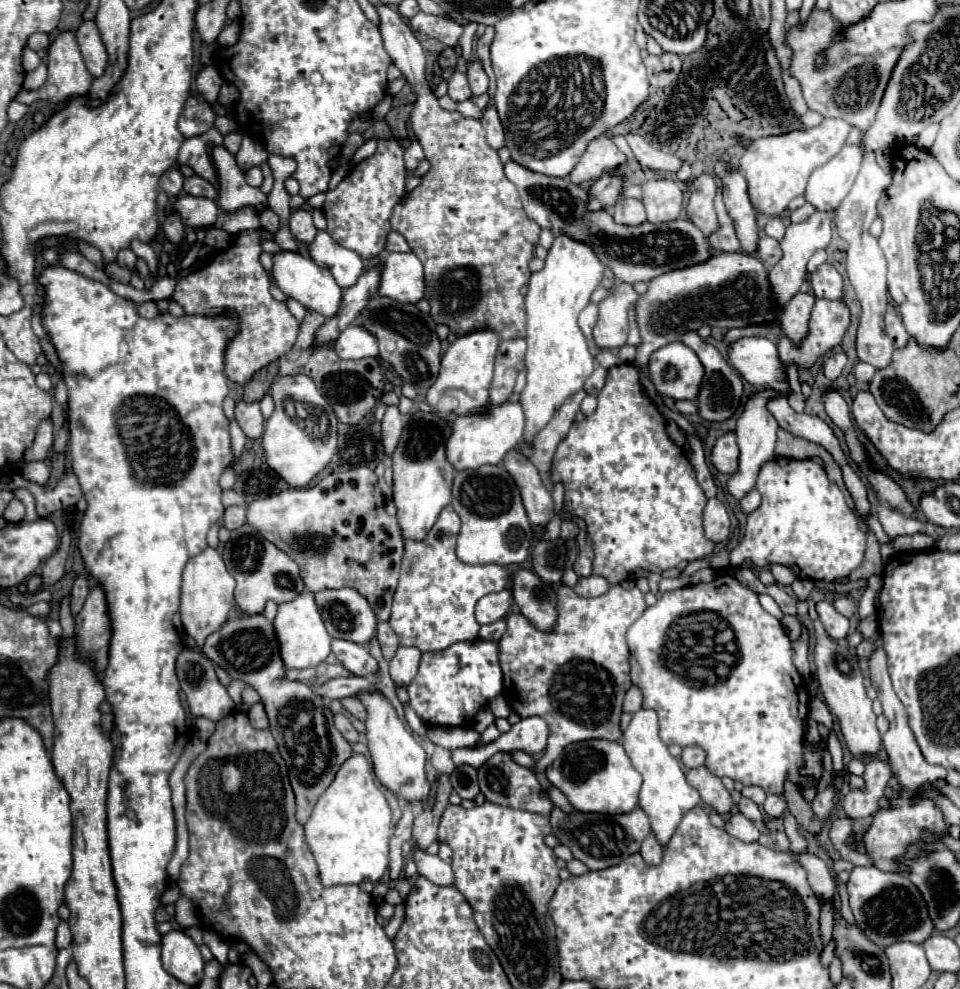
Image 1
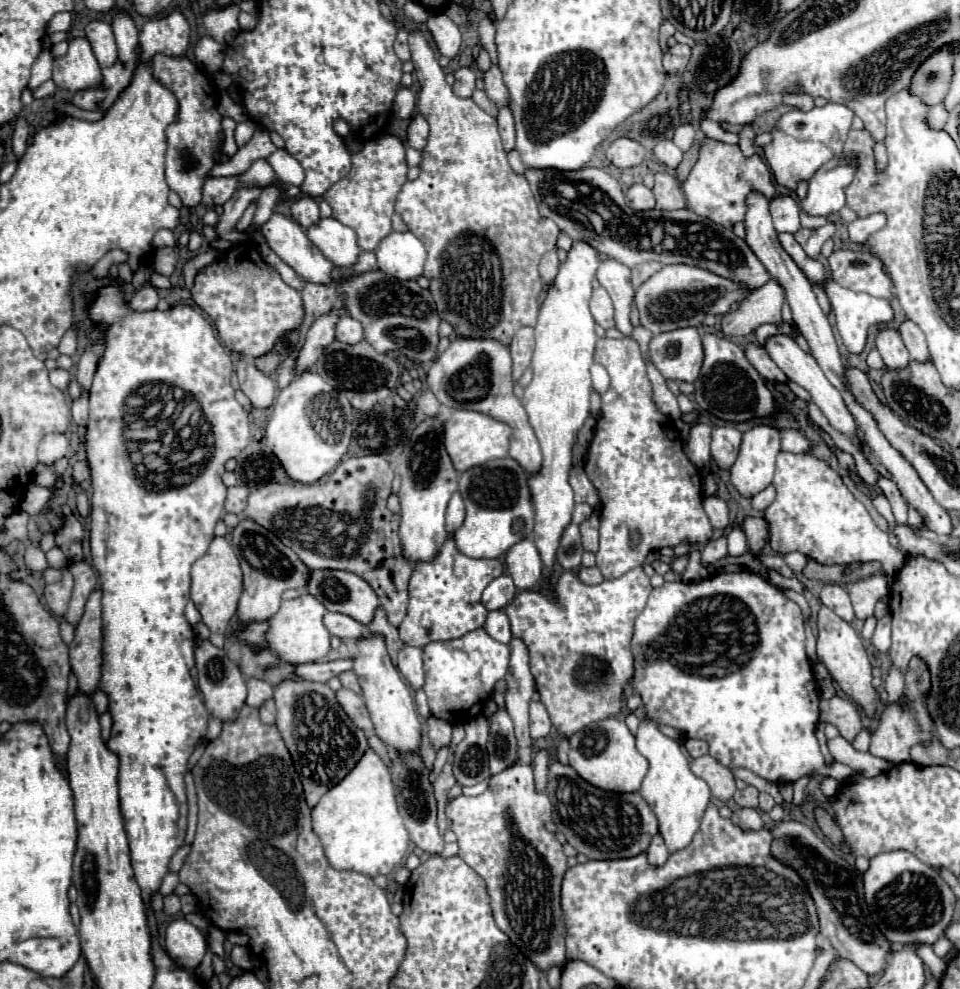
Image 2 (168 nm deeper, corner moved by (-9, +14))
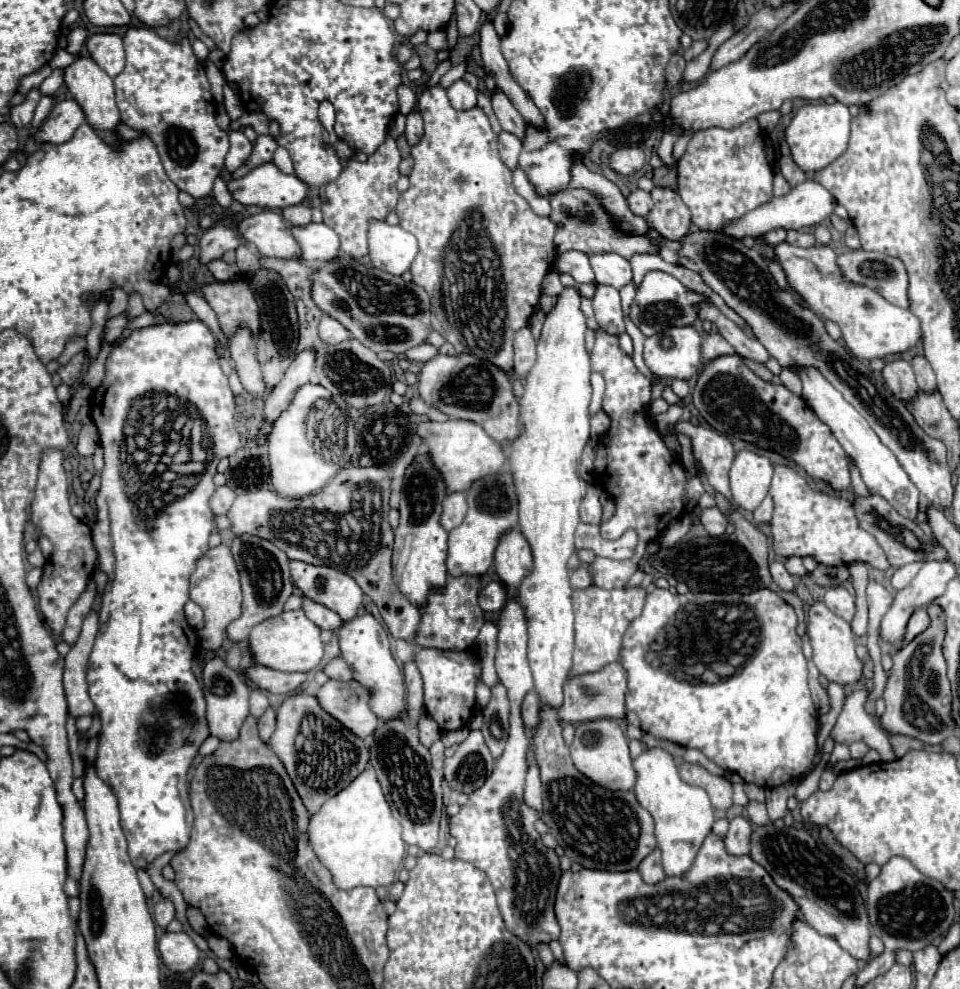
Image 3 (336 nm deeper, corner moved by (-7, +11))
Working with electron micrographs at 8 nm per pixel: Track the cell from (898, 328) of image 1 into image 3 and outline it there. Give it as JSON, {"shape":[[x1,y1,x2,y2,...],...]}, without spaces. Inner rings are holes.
{"shape":[[913,356,911,366,913,366,915,378,917,378,919,390,923,390,923,392,935,390,935,372,933,372,931,364,927,362,927,358,925,356]]}

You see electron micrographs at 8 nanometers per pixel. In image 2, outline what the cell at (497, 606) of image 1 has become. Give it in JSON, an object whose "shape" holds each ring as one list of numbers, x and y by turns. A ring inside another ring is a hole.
{"shape":[[501,575,497,579,493,579,485,591,483,591,483,605,493,611,493,609,503,609,509,605,509,601,513,601,513,597,517,595,517,587,513,583,513,579,509,575]]}

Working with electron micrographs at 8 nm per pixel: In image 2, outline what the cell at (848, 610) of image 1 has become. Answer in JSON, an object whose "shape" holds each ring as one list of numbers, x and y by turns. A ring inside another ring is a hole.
{"shape":[[873,575,867,579,859,579,851,585,849,595,855,609,855,617,865,621,867,617,873,617,875,603,889,591,889,579,885,575]]}

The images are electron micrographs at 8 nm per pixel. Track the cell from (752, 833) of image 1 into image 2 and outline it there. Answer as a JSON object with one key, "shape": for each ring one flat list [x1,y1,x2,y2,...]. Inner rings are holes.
{"shape":[[739,809,731,815,731,821,745,831,759,831,763,827,763,819,757,809]]}

